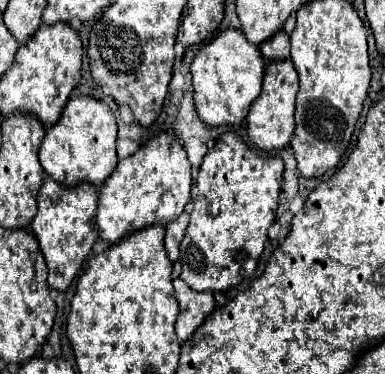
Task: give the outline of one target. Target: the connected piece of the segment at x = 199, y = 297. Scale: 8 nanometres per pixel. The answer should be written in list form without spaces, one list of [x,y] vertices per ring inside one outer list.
[[[173,280],[173,286],[175,286],[177,304],[179,304],[175,330],[177,330],[179,340],[185,342],[203,324],[203,320],[213,312],[215,300],[211,292],[195,292],[181,280]]]

